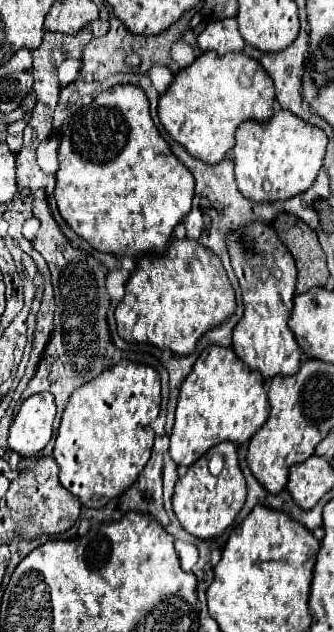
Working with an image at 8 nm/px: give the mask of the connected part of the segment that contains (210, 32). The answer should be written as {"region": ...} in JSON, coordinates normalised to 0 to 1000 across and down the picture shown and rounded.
{"region":[[[677,27],[659,33],[623,36],[623,43],[593,55],[593,74],[605,81],[647,81],[659,87],[677,87],[689,81],[725,81],[731,62],[713,49],[707,27]]]}

